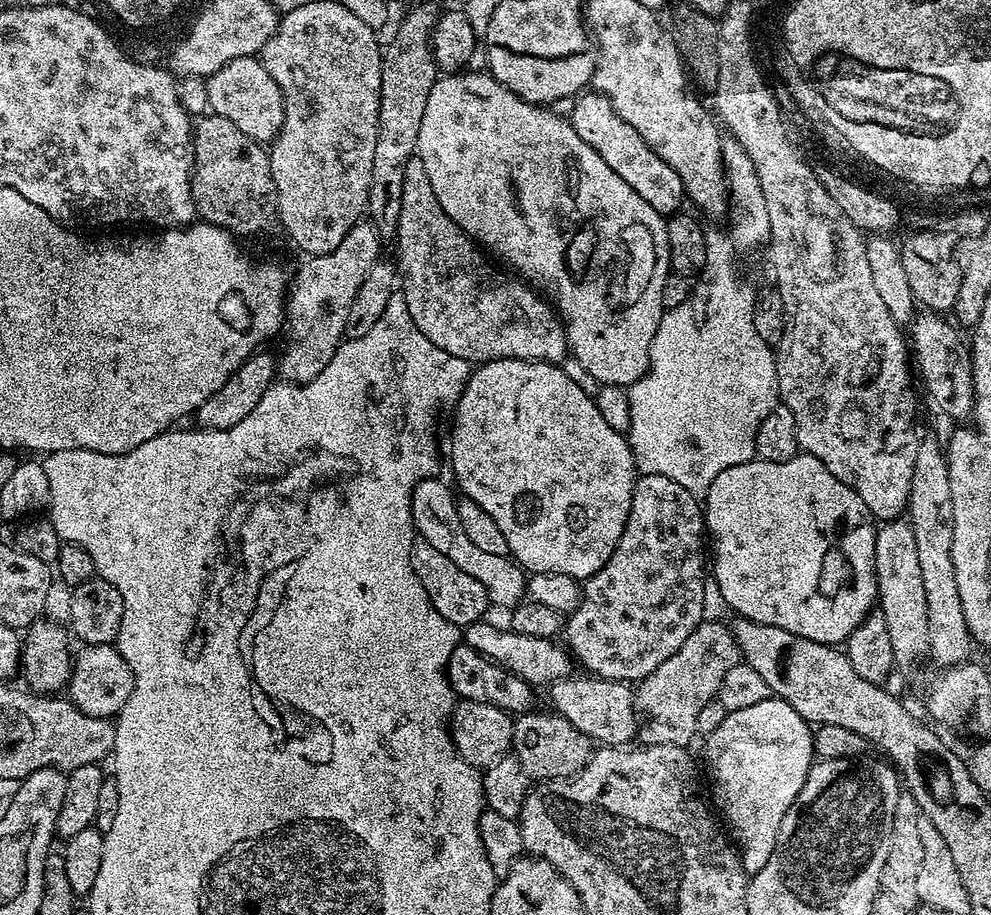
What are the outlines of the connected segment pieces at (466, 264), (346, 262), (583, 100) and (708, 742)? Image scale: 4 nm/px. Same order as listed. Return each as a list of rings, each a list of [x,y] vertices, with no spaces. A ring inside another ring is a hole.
[[[419,155],[412,156],[410,162],[406,162],[402,210],[396,223],[395,244],[400,255],[398,276],[402,281],[410,318],[414,318],[414,326],[418,326],[418,330],[422,330],[422,334],[438,346],[438,350],[450,354],[453,360],[467,360],[472,366],[479,366],[487,360],[537,360],[543,364],[559,365],[560,359],[569,355],[568,336],[564,333],[555,307],[523,279],[499,272],[487,260],[489,257],[481,251],[476,241],[448,217],[438,198],[434,198],[434,186],[430,186],[430,178],[426,178]]]
[[[364,218],[356,224],[330,254],[308,256],[300,264],[300,269],[290,280],[290,291],[286,296],[286,324],[292,327],[293,340],[278,356],[278,376],[281,381],[294,384],[305,384],[322,370],[326,370],[330,358],[338,350],[345,339],[344,327],[346,314],[350,310],[350,302],[354,302],[354,294],[358,294],[358,286],[370,274],[370,266],[381,259],[382,241],[372,221]]]
[[[585,91],[577,95],[571,104],[570,122],[578,138],[582,138],[586,146],[593,148],[602,158],[602,162],[606,162],[606,166],[610,166],[610,170],[614,170],[614,174],[618,174],[618,178],[622,178],[622,182],[630,186],[630,190],[635,190],[665,218],[681,211],[680,203],[685,203],[686,200],[682,178],[678,178],[678,174],[674,174],[674,170],[670,170],[670,166],[666,166],[666,162],[662,162],[662,158],[658,158],[658,154],[654,154],[654,150],[646,146],[646,142],[642,142],[638,130],[634,130],[634,126],[627,124],[618,115],[618,110],[610,106],[610,102],[601,92]]]
[[[769,698],[758,702],[758,706],[729,712],[722,726],[703,741],[708,772],[712,775],[715,811],[722,820],[724,815],[723,823],[749,877],[756,876],[770,862],[770,854],[774,854],[782,818],[794,798],[798,798],[798,790],[802,790],[814,763],[813,733],[794,706]]]

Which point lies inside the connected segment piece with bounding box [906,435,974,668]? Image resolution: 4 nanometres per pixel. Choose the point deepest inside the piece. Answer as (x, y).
(930, 513)

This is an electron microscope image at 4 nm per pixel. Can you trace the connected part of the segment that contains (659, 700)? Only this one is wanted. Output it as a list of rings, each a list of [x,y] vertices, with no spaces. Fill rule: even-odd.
[[[706,618],[696,627],[694,634],[682,642],[678,654],[662,662],[654,674],[635,685],[636,711],[642,717],[639,739],[645,745],[673,744],[679,748],[691,745],[691,740],[698,736],[696,727],[702,706],[719,697],[722,678],[726,678],[726,674],[730,674],[732,667],[741,660],[731,627]]]

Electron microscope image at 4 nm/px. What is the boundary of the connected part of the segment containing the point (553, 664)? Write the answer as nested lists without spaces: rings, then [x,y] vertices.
[[[477,622],[467,625],[462,632],[463,643],[469,644],[471,648],[478,650],[478,654],[490,658],[496,664],[501,664],[527,684],[551,686],[565,679],[573,671],[571,668],[574,668],[574,661],[571,655],[555,639],[530,638],[526,634],[518,634],[511,630],[499,632],[494,625],[488,623]]]

